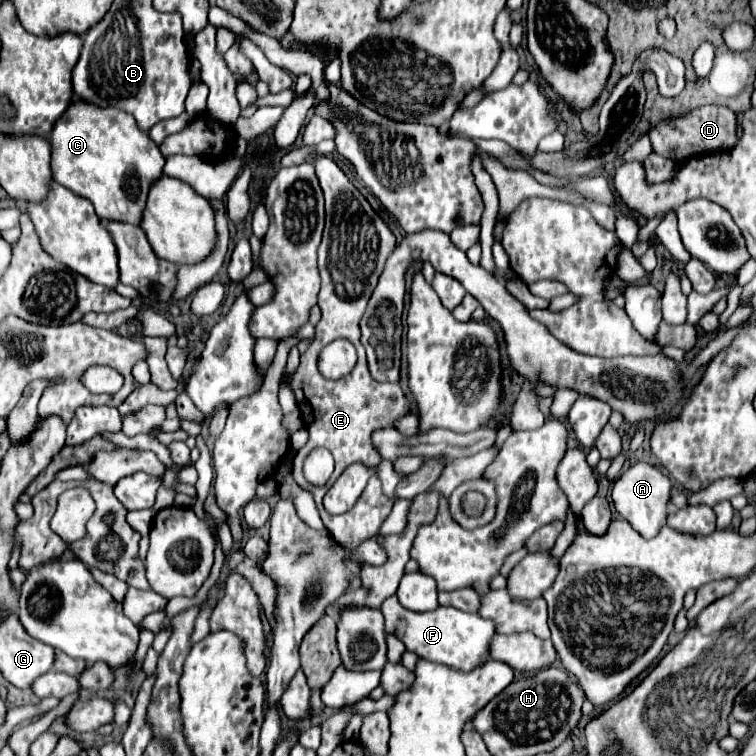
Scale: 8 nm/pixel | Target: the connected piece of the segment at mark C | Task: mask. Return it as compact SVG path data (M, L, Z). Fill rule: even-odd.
M71 103L71 107L63 113L63 117L55 123L51 131L51 167L57 183L73 191L75 195L83 195L89 199L97 211L97 215L105 221L121 221L139 225L143 219L143 209L147 203L147 193L151 185L163 175L165 157L159 153L159 147L151 141L151 137L141 131L135 123L135 117L123 113L121 109L101 109L91 103Z

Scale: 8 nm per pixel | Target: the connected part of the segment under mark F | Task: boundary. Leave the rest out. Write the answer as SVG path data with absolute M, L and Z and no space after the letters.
M391 595L387 597L387 601L383 601L381 613L385 617L387 633L395 633L409 651L417 653L419 657L427 657L433 663L439 663L457 671L471 671L483 663L483 655L485 655L485 661L489 659L487 653L489 653L489 643L495 635L495 623L489 619L483 619L481 615L465 613L455 607L439 607L435 611L415 613L405 609L399 603L397 595Z

